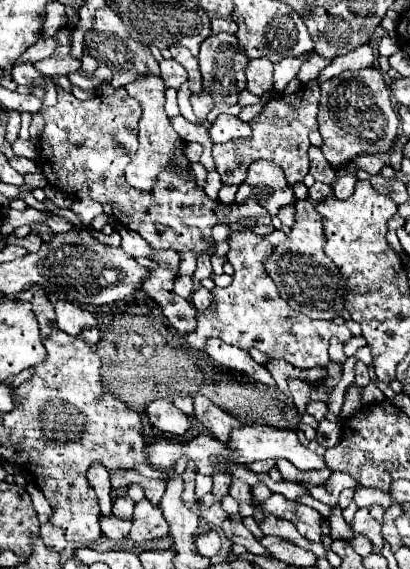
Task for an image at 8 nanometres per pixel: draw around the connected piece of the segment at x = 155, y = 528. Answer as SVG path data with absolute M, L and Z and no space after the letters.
M143 498L141 502L135 504L131 522L133 522L133 526L131 526L131 532L127 538L133 542L145 542L145 540L169 536L169 526L163 518L163 512L159 510L159 506L153 506L147 498Z

